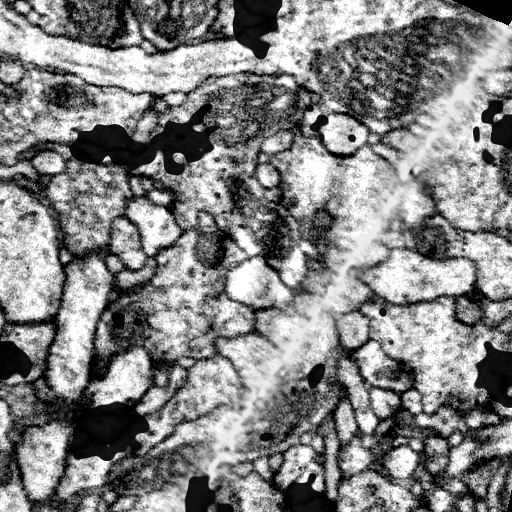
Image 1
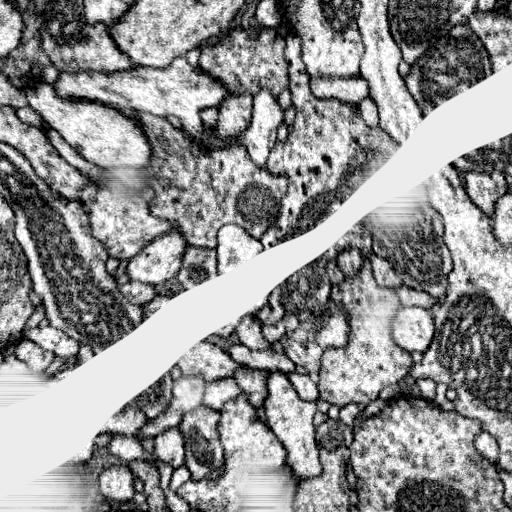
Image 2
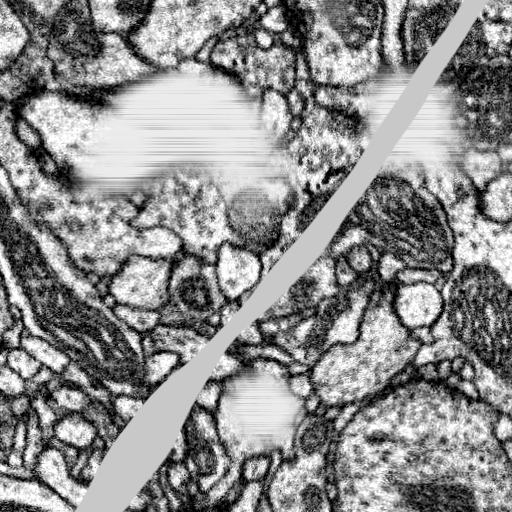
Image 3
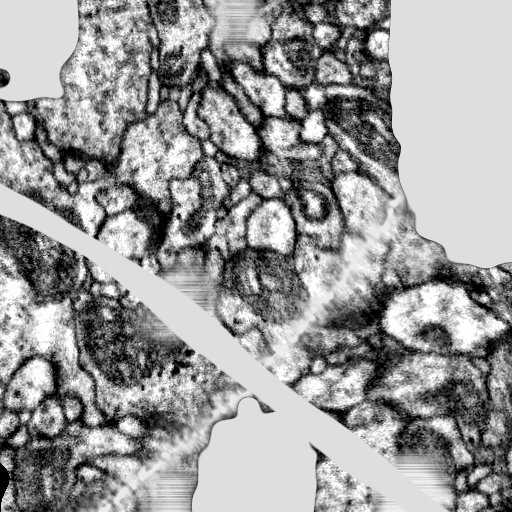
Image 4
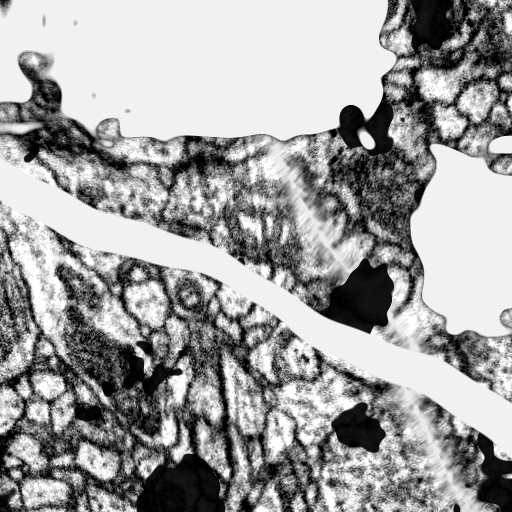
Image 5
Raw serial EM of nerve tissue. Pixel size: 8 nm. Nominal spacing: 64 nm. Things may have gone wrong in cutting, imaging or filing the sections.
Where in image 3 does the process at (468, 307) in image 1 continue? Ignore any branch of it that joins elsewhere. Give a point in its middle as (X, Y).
(252, 470)

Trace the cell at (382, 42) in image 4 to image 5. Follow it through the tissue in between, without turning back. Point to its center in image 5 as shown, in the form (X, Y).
(102, 465)

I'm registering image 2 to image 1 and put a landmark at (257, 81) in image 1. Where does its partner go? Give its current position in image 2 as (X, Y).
(435, 234)

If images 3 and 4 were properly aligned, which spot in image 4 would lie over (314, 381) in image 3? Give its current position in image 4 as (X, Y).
(191, 137)

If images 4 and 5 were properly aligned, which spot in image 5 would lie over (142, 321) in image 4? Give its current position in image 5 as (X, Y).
(355, 212)

